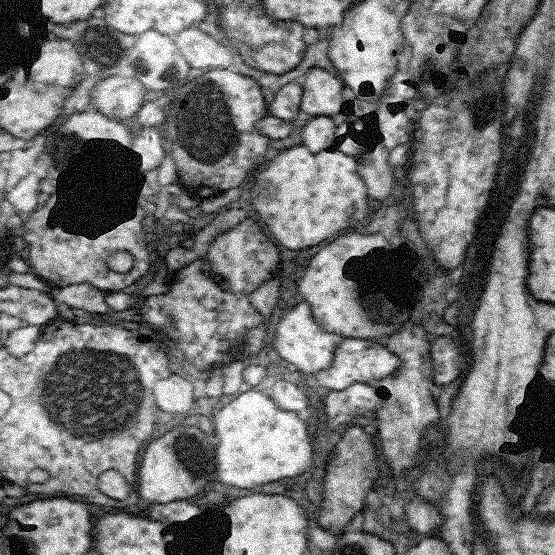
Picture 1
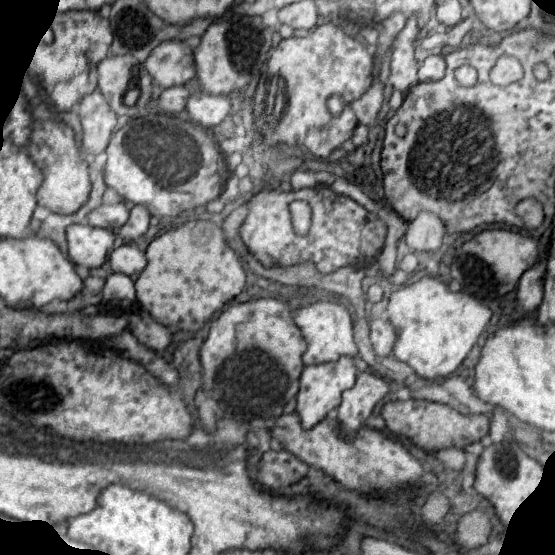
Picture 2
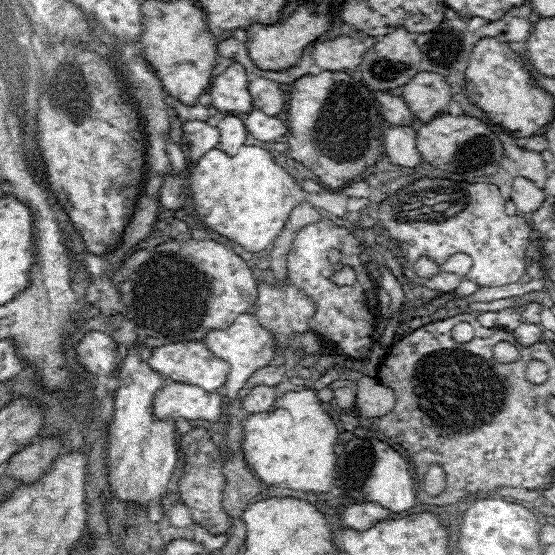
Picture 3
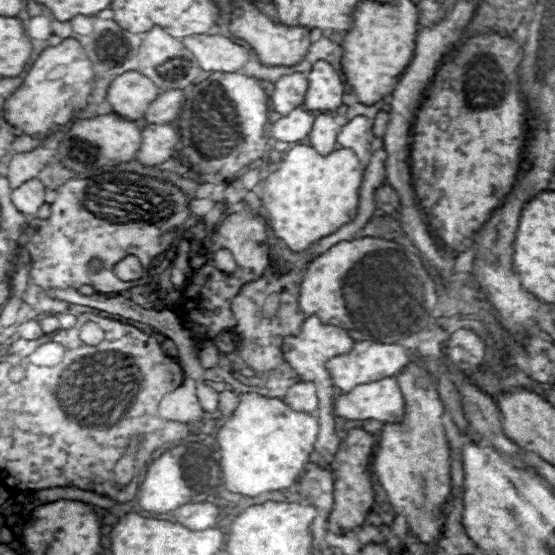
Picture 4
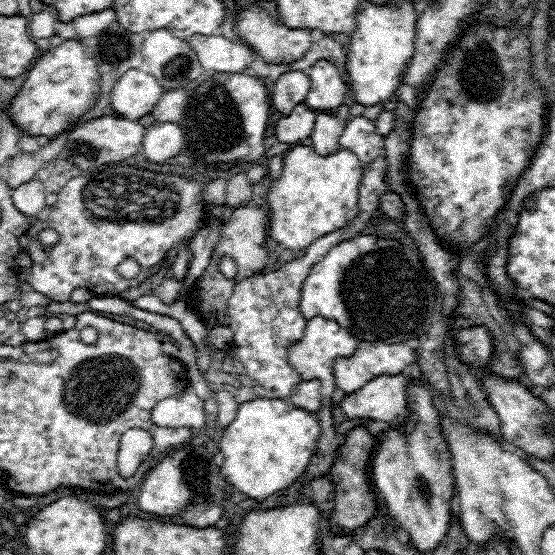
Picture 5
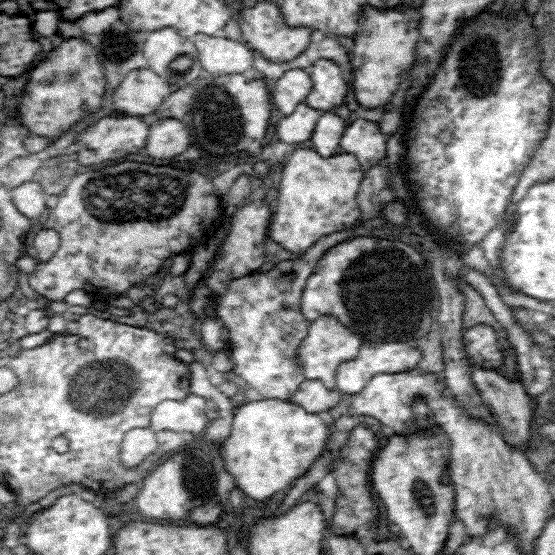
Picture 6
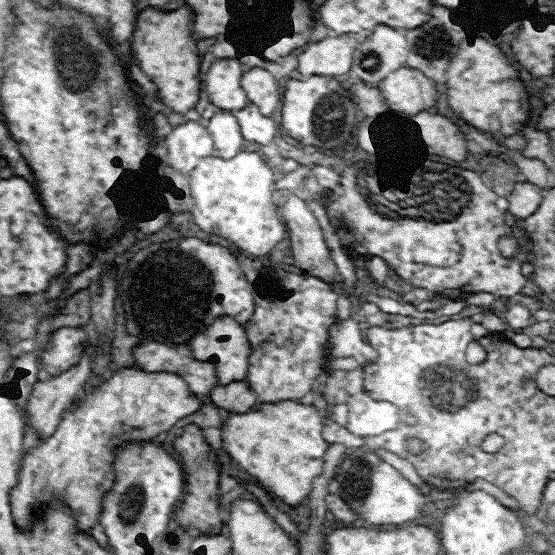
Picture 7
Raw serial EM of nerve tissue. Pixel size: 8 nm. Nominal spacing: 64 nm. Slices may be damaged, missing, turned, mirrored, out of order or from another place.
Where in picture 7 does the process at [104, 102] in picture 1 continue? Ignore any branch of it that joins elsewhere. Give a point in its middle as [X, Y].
[406, 91]

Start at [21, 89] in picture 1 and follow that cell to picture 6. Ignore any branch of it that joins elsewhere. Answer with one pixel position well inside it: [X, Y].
[68, 87]

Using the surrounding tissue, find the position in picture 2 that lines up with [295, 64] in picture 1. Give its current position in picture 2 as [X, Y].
[74, 209]

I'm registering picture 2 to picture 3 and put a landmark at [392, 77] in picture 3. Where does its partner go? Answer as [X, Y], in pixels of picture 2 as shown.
[138, 92]

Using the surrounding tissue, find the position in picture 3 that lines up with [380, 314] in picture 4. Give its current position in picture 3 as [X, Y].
[174, 314]

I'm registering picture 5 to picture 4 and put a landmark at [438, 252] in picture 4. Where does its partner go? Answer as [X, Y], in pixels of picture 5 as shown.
[438, 252]

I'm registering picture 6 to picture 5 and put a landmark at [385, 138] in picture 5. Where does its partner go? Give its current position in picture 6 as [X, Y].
[385, 138]

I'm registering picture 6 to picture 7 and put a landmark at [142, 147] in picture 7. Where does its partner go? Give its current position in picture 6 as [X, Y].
[412, 147]

